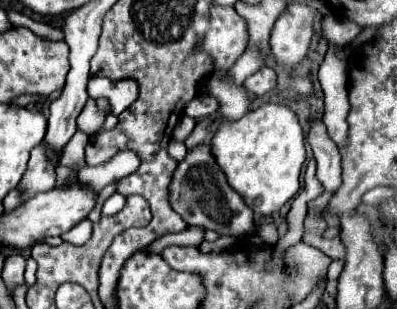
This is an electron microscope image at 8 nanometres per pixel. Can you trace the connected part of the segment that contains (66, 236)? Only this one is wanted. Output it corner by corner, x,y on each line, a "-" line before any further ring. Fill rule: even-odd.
83,219
81,223
77,223
75,227
71,227
69,231
65,231
61,235
63,241
69,241
69,243
75,243
75,245
83,245
85,239
91,237
91,221
89,219

